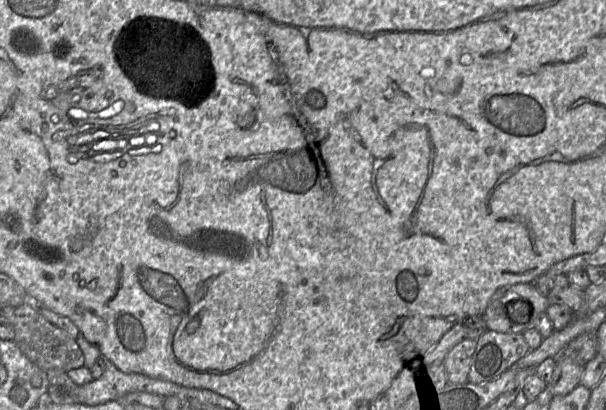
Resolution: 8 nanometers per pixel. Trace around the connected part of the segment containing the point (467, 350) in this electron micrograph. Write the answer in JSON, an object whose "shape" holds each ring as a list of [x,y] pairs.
{"shape":[[[465,339],[448,352],[442,361],[446,372],[446,383],[461,384],[468,382],[470,362],[475,347],[475,339]]]}

